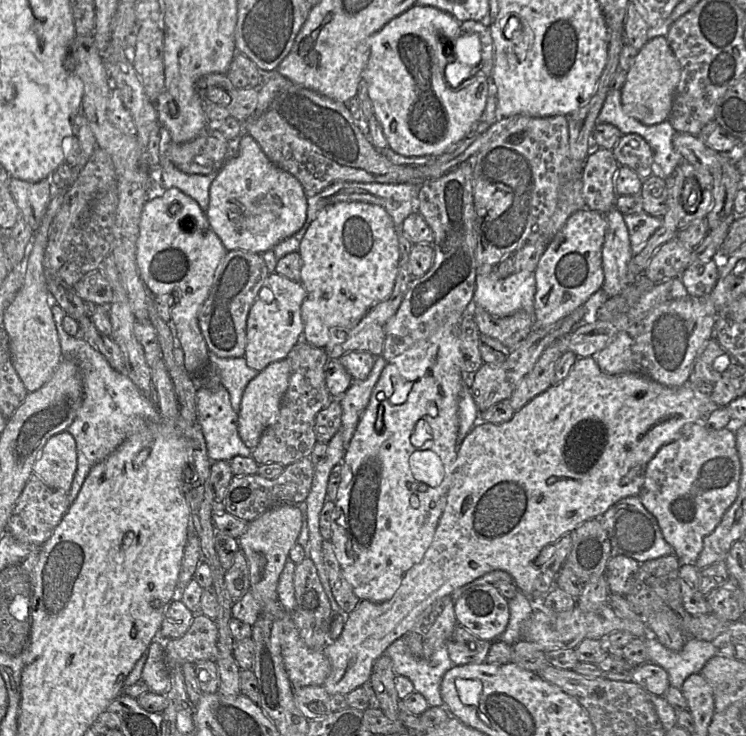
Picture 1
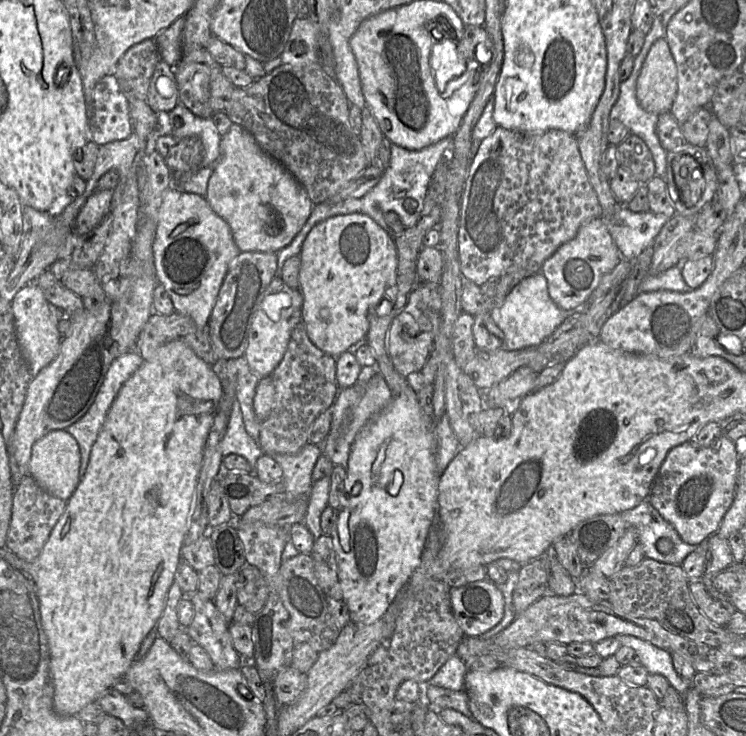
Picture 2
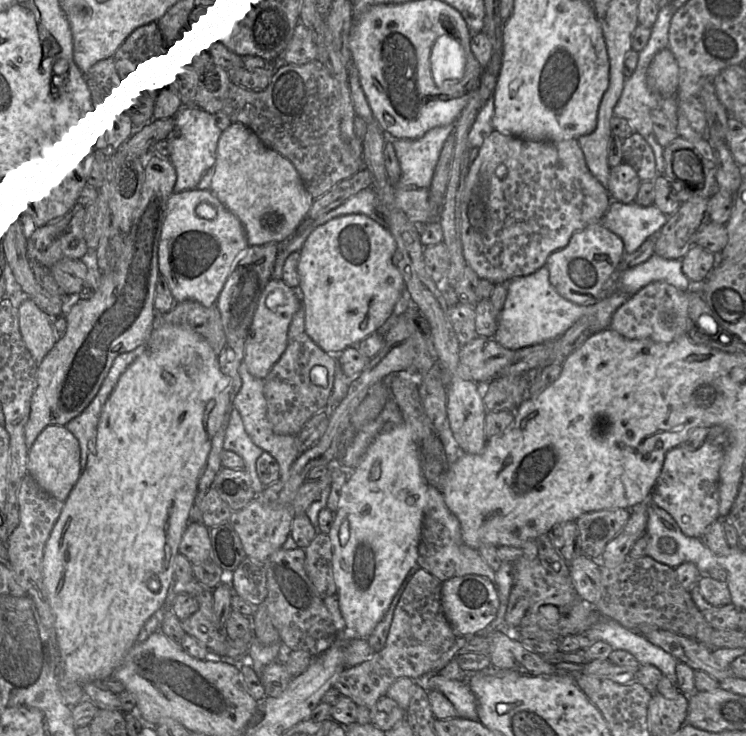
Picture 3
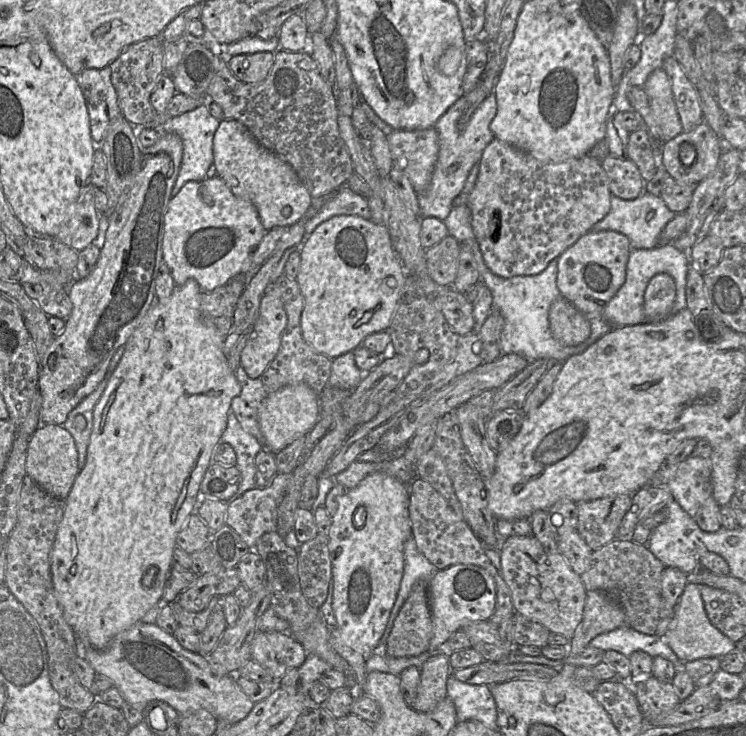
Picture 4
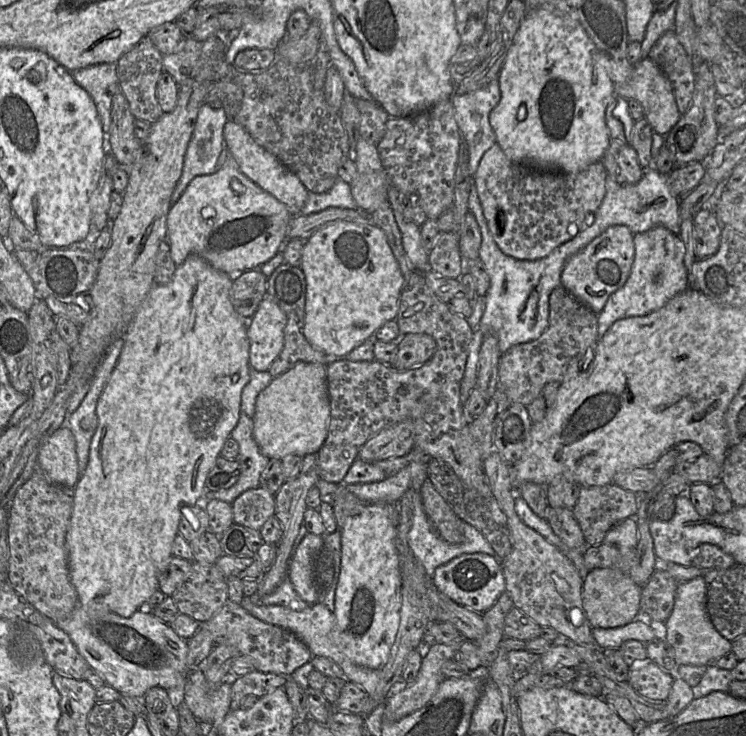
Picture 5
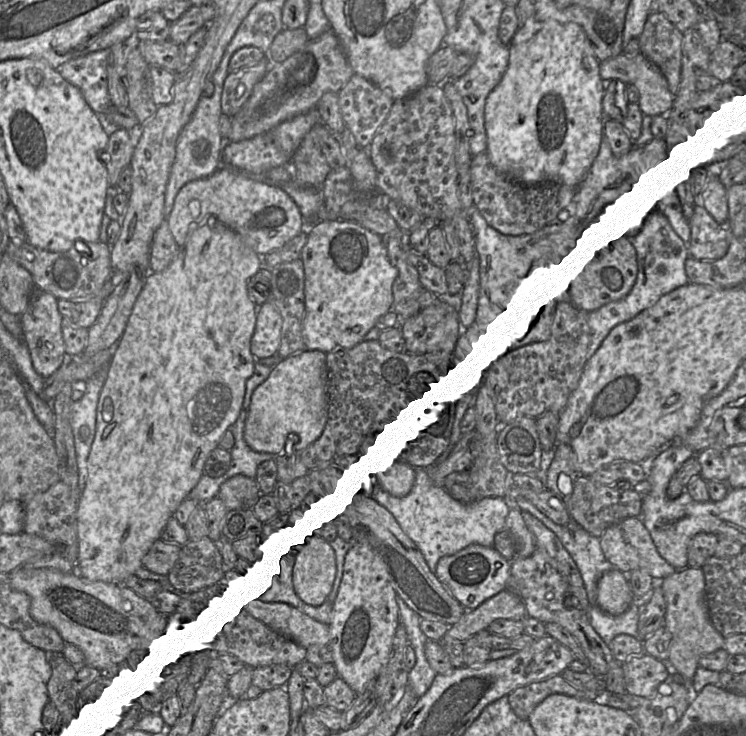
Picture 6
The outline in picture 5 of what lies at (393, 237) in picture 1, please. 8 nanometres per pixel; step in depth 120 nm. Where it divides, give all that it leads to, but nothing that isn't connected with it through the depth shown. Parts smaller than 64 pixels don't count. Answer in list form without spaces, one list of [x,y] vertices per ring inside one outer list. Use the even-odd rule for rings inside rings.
[[[334,221],[319,229],[305,240],[301,269],[306,278],[305,320],[302,332],[310,345],[329,357],[329,362],[346,358],[354,348],[374,336],[387,321],[396,319],[404,276],[386,235],[373,223]]]

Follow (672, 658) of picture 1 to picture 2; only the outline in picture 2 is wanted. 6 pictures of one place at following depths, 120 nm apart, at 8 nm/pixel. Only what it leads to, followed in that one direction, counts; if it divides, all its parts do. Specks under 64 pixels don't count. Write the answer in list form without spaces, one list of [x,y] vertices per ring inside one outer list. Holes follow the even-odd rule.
[[[617,635],[615,637],[621,646],[628,646],[636,651],[640,664],[647,669],[649,674],[662,675],[680,695],[685,694],[691,683],[678,675],[669,652],[635,636]]]

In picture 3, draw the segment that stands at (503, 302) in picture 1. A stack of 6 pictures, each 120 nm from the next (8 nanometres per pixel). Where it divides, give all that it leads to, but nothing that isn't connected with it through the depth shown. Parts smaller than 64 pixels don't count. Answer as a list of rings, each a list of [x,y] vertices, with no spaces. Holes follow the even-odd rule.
[[[543,266],[531,275],[516,277],[508,282],[507,297],[494,338],[509,350],[555,341],[572,327],[579,311],[580,305],[557,293],[549,281],[547,266]]]

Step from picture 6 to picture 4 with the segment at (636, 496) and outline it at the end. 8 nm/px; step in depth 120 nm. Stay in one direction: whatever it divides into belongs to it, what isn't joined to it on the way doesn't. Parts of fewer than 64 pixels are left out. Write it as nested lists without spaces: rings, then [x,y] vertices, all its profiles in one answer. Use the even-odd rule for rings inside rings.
[[[626,494],[576,503],[577,530],[592,551],[616,539],[616,532],[631,503],[632,495]]]

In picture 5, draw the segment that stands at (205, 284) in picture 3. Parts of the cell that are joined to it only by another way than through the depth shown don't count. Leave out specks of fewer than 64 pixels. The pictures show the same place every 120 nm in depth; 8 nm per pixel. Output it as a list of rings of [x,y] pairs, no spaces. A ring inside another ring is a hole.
[[[231,158],[214,173],[194,177],[178,201],[170,206],[166,226],[171,258],[179,266],[189,255],[196,254],[215,269],[231,277],[237,273],[259,269],[261,265],[282,251],[282,247],[288,241],[287,227],[292,218],[284,204],[244,175]],[[233,179],[237,179],[243,185],[244,192],[236,194],[232,190],[230,184]]]

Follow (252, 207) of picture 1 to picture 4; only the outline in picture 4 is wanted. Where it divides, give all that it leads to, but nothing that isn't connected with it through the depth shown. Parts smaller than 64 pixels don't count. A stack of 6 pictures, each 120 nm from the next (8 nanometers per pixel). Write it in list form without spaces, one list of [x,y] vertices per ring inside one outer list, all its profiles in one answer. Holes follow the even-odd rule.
[[[221,120],[214,134],[213,155],[217,175],[235,196],[250,201],[256,207],[266,231],[274,227],[290,227],[305,216],[312,196],[292,166],[261,146],[239,121]]]

